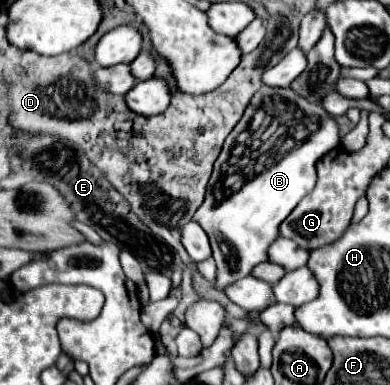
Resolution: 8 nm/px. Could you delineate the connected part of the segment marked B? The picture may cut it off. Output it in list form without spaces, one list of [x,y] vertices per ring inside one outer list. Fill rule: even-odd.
[[[263,85],[247,105],[241,121],[233,127],[225,145],[213,165],[213,175],[207,185],[207,195],[195,211],[197,221],[211,243],[213,259],[217,263],[215,287],[223,291],[225,285],[247,277],[257,263],[267,261],[267,247],[279,237],[277,225],[295,209],[295,205],[313,191],[317,183],[317,161],[339,145],[339,125],[321,105],[307,101],[293,93],[293,89],[275,89]]]

